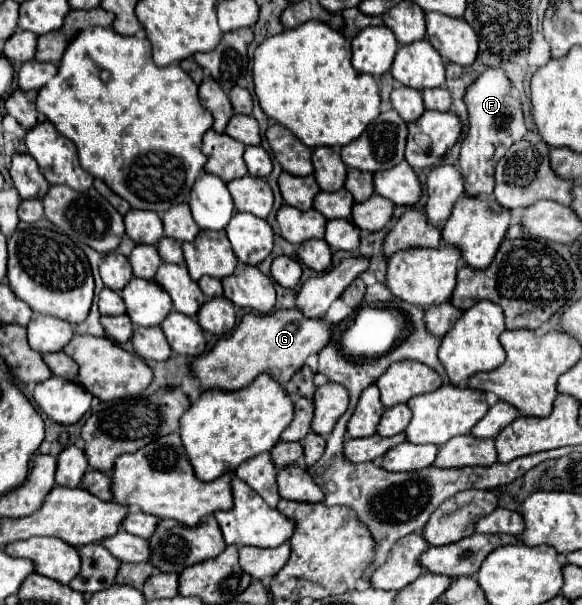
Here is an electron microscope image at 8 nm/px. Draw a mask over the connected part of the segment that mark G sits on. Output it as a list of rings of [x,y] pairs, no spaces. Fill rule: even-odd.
[[[286,308],[272,314],[246,314],[236,330],[226,338],[220,338],[216,346],[192,360],[192,374],[202,382],[202,390],[240,390],[266,372],[280,384],[286,384],[296,370],[300,370],[312,352],[320,352],[330,338],[336,324],[324,318],[310,320],[298,308]]]

